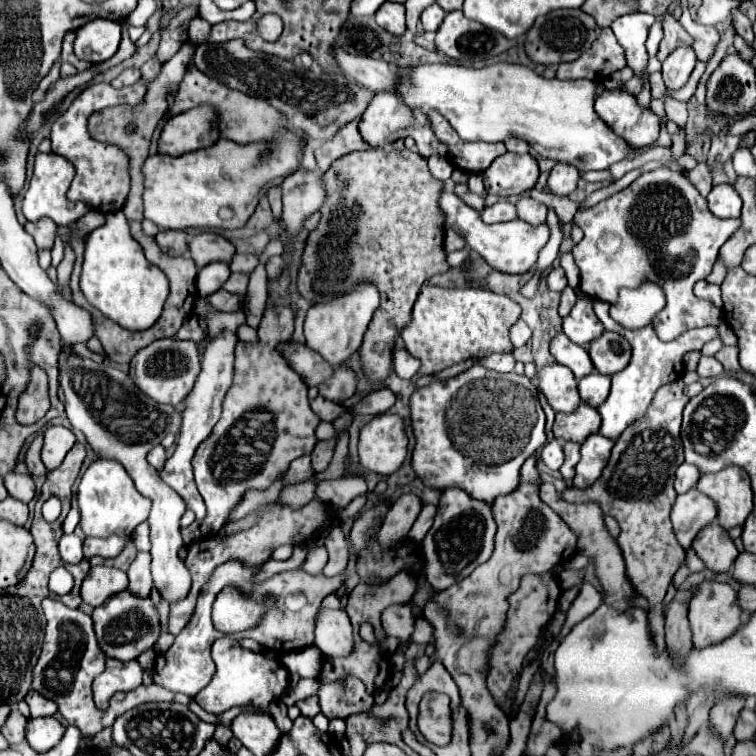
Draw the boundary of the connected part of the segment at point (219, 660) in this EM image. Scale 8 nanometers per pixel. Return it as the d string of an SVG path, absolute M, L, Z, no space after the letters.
M229 637L217 639L211 647L211 655L217 665L217 671L211 683L205 689L201 689L195 697L197 705L203 707L207 713L221 715L223 711L237 705L267 707L273 699L279 699L289 687L289 673L281 661L265 657L263 653L247 651L235 639L229 639Z

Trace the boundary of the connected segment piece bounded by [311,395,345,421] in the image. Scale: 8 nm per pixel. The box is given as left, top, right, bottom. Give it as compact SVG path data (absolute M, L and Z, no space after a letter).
M321 395L311 403L311 409L313 409L313 413L319 415L321 421L333 421L333 419L337 419L345 411L341 405L337 405L333 401L327 401Z

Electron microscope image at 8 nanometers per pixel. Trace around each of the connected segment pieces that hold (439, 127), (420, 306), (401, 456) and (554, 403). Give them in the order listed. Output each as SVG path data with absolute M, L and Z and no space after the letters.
M429 111L427 113L431 121L431 129L435 137L447 145L447 159L457 167L467 173L483 173L493 159L499 155L507 153L503 143L485 143L485 141L463 141L457 131L447 123L447 119L439 111Z
M425 283L415 305L413 319L403 329L401 339L405 349L421 361L419 375L431 375L457 365L471 357L485 357L491 353L511 353L509 327L519 319L521 307L507 295L497 295L479 287L451 289Z
M383 413L373 417L359 435L359 463L363 469L391 475L407 457L407 433L401 415Z
M551 363L539 369L535 381L555 411L571 413L579 407L581 399L577 391L577 379L563 365Z

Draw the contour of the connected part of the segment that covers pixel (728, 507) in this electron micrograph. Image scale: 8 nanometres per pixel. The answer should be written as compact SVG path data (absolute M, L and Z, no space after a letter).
M737 465L725 467L719 473L701 475L697 489L717 503L717 519L725 529L743 525L753 511L751 479L747 471Z

